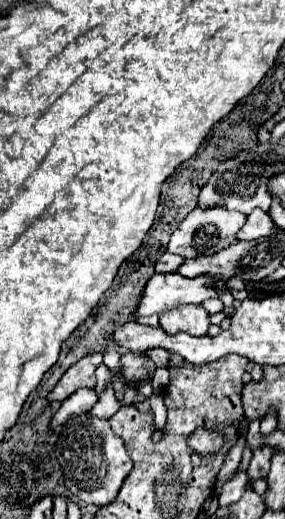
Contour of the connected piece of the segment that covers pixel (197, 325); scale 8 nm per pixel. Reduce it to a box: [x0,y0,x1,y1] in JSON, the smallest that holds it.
[160,306,210,336]

